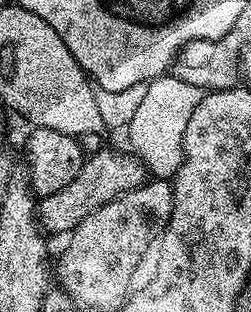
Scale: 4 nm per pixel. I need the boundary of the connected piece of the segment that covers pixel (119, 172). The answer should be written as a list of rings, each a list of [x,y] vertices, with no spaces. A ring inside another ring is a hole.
[[[104,148],[90,155],[84,161],[81,172],[77,172],[76,178],[70,184],[65,184],[61,192],[53,192],[53,196],[38,199],[37,217],[40,227],[48,235],[70,235],[77,228],[77,224],[81,224],[81,220],[89,216],[89,212],[97,212],[97,208],[117,200],[125,192],[136,190],[148,181],[149,175],[143,161],[126,149],[123,150]]]

